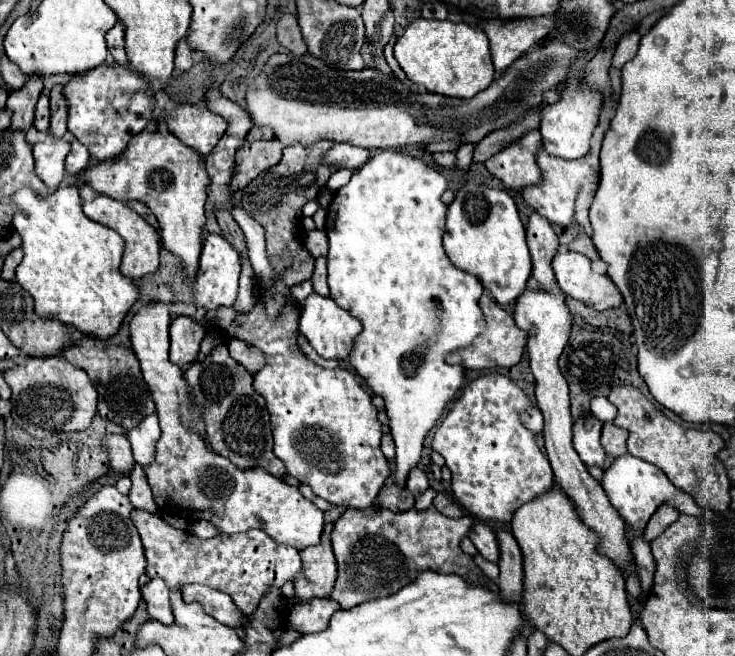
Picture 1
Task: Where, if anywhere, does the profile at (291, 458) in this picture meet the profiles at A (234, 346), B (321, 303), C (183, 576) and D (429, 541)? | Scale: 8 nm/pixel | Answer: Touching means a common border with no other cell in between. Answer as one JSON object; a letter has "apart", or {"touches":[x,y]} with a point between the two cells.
{"A":{"touches":[252,345]},"B":{"touches":[298,320]},"C":"apart","D":{"touches":[359,509]}}

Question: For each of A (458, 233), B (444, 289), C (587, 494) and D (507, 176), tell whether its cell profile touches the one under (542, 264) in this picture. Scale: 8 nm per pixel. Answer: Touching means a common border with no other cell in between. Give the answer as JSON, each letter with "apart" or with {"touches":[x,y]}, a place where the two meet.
{"A":{"touches":[530,255]},"B":"apart","C":{"touches":[542,287]},"D":"apart"}

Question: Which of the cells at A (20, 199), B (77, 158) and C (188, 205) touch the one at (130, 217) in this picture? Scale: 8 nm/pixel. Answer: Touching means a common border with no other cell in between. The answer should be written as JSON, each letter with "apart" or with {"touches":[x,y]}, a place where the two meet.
{"A":{"touches":[114,231]},"B":"apart","C":{"touches":[113,198]}}

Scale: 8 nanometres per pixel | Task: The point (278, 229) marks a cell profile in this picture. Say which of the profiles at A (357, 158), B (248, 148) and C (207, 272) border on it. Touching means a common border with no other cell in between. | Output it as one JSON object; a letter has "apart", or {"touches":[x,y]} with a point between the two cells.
{"A":{"touches":[325,163]},"B":{"touches":[265,170]},"C":"apart"}

